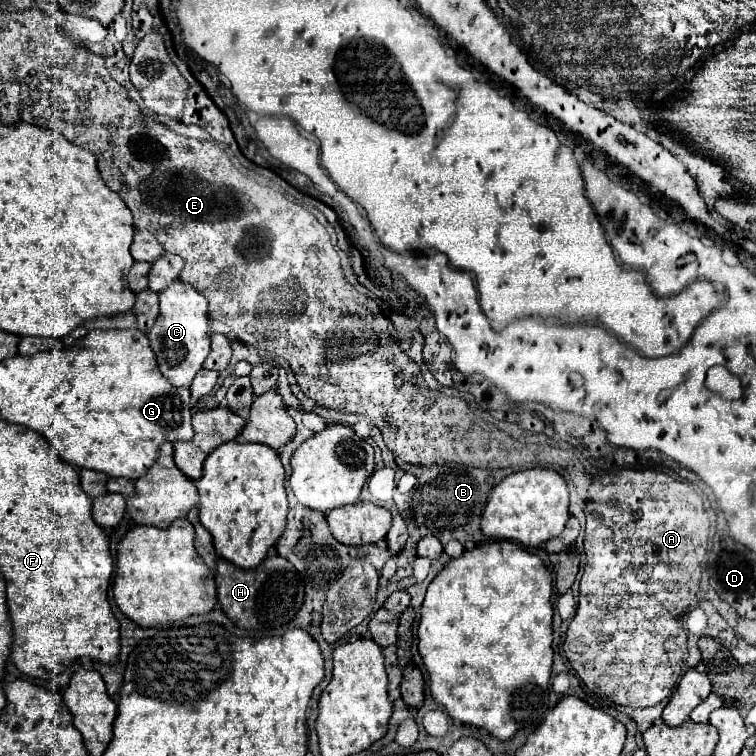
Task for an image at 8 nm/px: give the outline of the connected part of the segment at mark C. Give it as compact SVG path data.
M176 280L160 294L160 316L148 330L150 346L156 354L160 372L174 386L188 388L194 374L202 368L210 354L210 324L208 324L208 302L190 284Z

